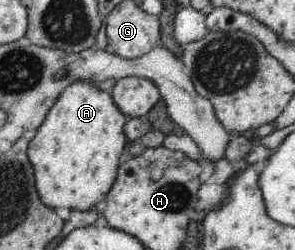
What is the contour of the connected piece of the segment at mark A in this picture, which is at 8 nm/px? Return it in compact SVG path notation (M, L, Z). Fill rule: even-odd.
M81 81L65 87L49 111L27 145L27 158L33 167L40 201L52 209L99 208L113 186L120 155L128 145L122 132L126 123L123 113L114 105L110 94Z

